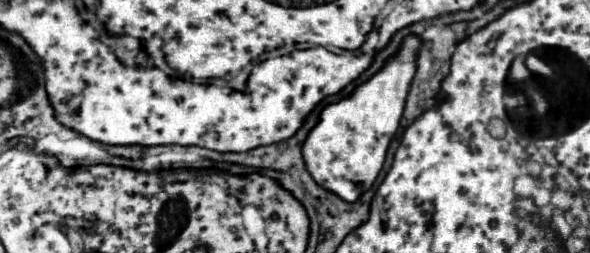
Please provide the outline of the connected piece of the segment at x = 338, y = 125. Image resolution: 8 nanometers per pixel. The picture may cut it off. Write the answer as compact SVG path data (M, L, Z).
M408 34L402 40L398 52L392 58L388 58L384 62L384 66L370 80L356 86L348 98L344 98L344 100L340 100L336 104L328 104L320 112L318 124L310 130L310 134L308 134L308 138L306 138L304 146L302 146L304 162L306 162L306 168L312 174L312 178L320 186L324 186L326 190L332 190L334 194L344 198L346 202L354 202L356 198L360 198L360 194L366 192L374 184L376 176L382 170L388 144L390 144L392 136L398 130L402 110L404 110L404 102L406 102L406 96L408 96L408 88L410 88L410 82L412 82L412 78L416 74L416 60L418 60L420 44L422 44L422 40L420 40L418 34Z

